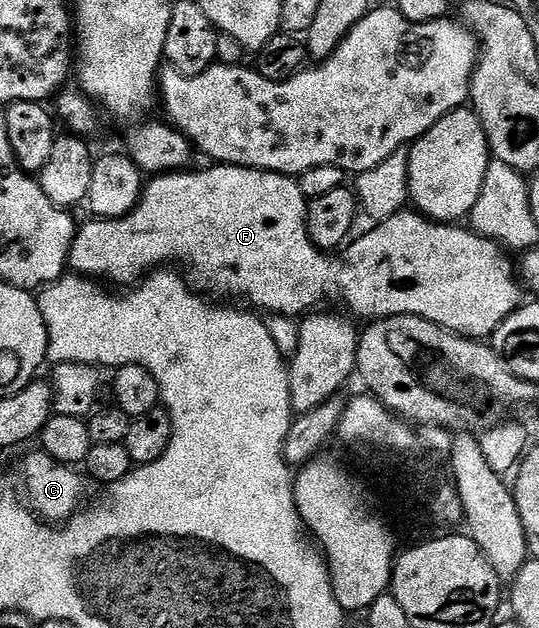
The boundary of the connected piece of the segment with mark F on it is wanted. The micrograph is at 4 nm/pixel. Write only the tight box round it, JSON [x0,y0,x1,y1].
[69,163,523,338]

